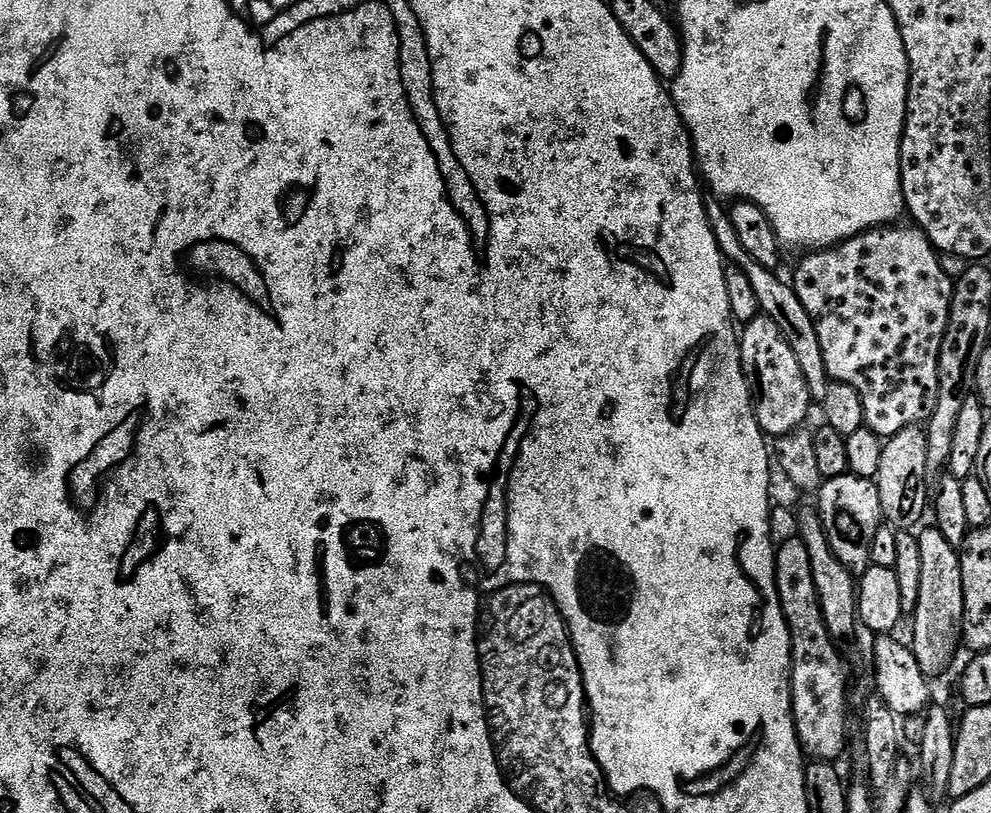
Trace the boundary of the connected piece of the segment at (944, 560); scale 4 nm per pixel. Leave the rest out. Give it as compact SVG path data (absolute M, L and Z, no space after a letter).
M928 526L918 534L921 549L921 589L918 606L912 613L912 640L915 654L924 677L935 680L952 666L963 639L965 598L962 594L962 572L959 551L935 526Z

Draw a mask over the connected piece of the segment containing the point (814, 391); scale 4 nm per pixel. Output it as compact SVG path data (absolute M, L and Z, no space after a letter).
M708 198L704 201L704 209L710 222L710 230L714 230L714 238L720 247L720 253L729 265L740 268L746 278L750 278L750 287L754 290L754 298L758 298L758 306L761 313L782 330L782 338L786 338L786 346L794 353L798 366L802 370L802 378L806 378L806 386L810 390L813 401L822 402L826 398L826 390L830 383L830 377L826 370L826 358L822 358L822 342L818 342L818 330L814 330L814 322L810 314L806 314L806 306L798 298L795 287L784 280L779 280L777 273L771 268L760 265L743 249L741 239L734 230L734 225L729 216L729 209L720 204L716 198Z

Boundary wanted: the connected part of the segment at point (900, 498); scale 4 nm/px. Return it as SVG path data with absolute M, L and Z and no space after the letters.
M923 427L907 428L884 440L882 463L874 481L881 498L883 519L897 530L912 530L930 508L930 477L926 466L928 433Z

